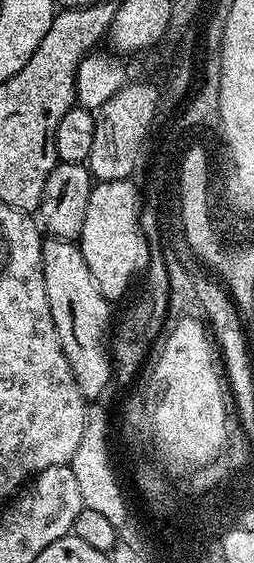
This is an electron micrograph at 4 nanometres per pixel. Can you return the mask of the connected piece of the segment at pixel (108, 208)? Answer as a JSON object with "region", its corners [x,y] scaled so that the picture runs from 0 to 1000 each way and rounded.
{"region":[[[516,318],[378,323],[350,343],[350,366],[335,369],[335,400],[303,426],[335,471],[382,499],[425,535],[457,535],[516,510],[531,494],[559,490],[591,464],[591,439],[559,412],[547,375],[555,345]]]}

